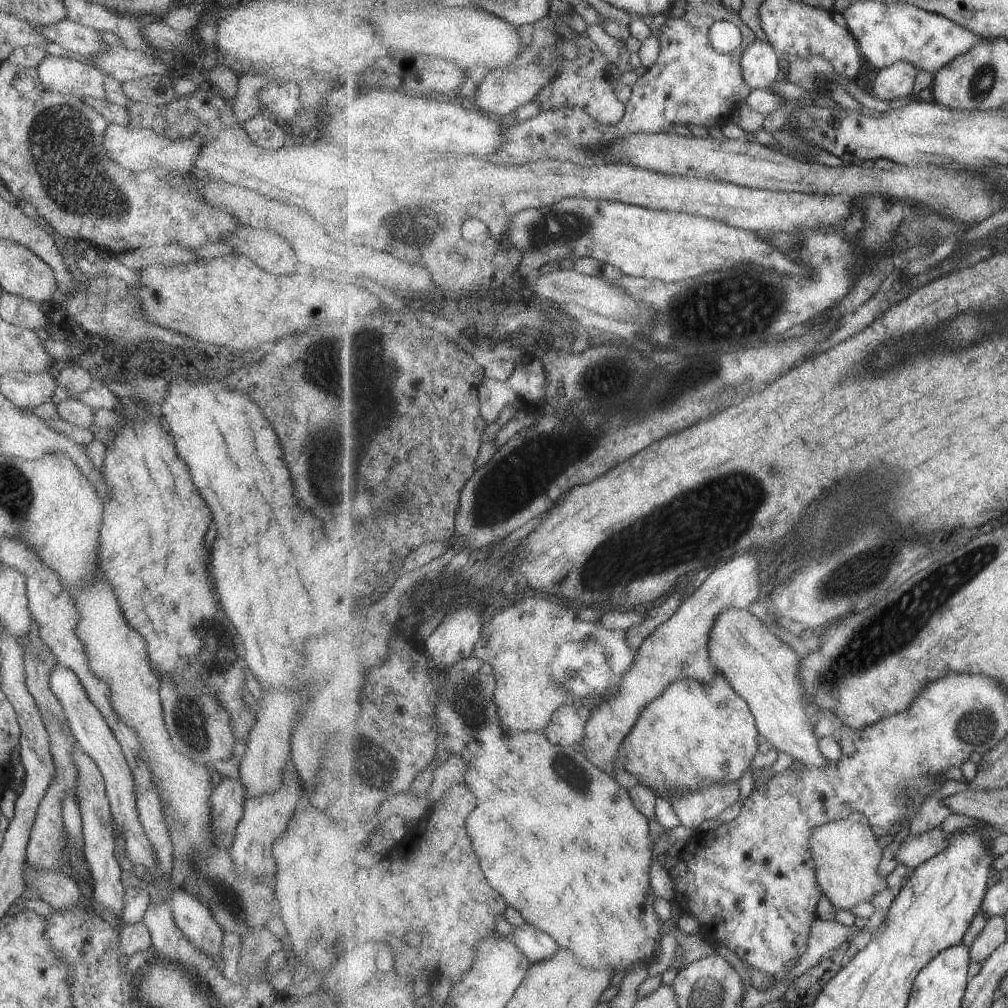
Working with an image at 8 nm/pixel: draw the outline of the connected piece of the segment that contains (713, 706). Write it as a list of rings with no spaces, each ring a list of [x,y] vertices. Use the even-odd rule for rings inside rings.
[[[721,671],[711,684],[681,678],[641,710],[637,724],[622,744],[627,756],[625,770],[641,780],[639,785],[651,788],[670,803],[673,794],[741,779],[759,752],[759,735],[749,704],[731,688]]]

